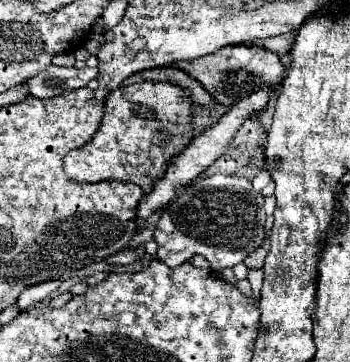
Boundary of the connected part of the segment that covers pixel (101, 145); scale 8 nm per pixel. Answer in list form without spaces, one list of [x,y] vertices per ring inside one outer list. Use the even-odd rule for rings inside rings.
[[[141,82],[113,90],[105,100],[105,116],[97,134],[81,148],[67,152],[63,168],[73,182],[121,180],[143,188],[145,194],[165,176],[165,168],[191,142],[189,92],[167,82]]]

